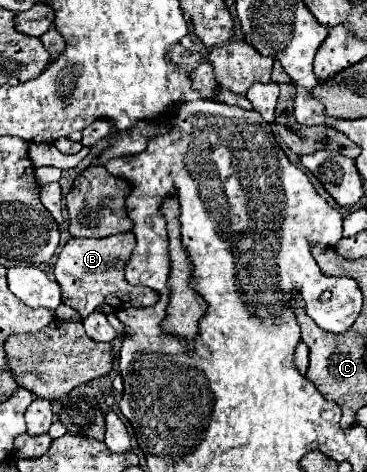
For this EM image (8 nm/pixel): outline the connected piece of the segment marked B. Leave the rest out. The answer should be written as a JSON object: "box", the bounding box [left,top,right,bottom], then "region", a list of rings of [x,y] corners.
{"box":[53,231,159,319],"region":[[[131,231],[103,239],[69,239],[67,245],[61,249],[53,269],[55,281],[61,287],[61,303],[75,309],[81,315],[81,319],[91,315],[103,303],[115,309],[155,305],[159,297],[153,289],[129,285],[123,275],[125,263],[129,261],[133,247],[135,247],[135,235]]]}

